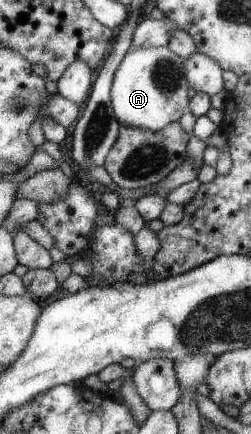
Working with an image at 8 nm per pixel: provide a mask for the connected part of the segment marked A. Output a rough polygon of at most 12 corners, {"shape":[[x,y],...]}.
{"shape":[[131,46],[110,96],[120,124],[159,131],[190,112],[169,46]]}

